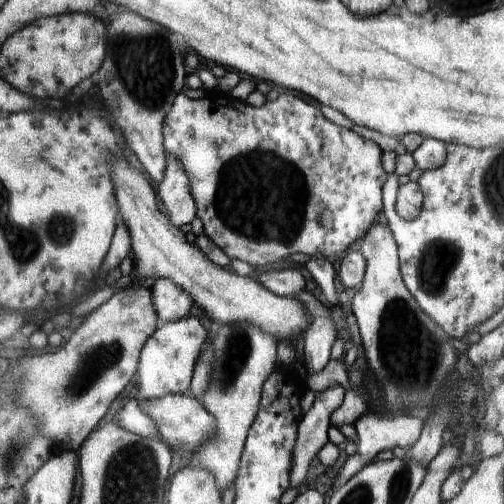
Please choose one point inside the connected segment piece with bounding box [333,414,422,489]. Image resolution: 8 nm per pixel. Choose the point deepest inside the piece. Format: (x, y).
(400, 432)

